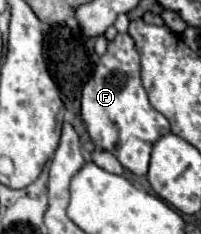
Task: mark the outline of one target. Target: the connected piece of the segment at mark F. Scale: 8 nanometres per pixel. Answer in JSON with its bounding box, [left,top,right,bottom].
[80,34,170,176]

